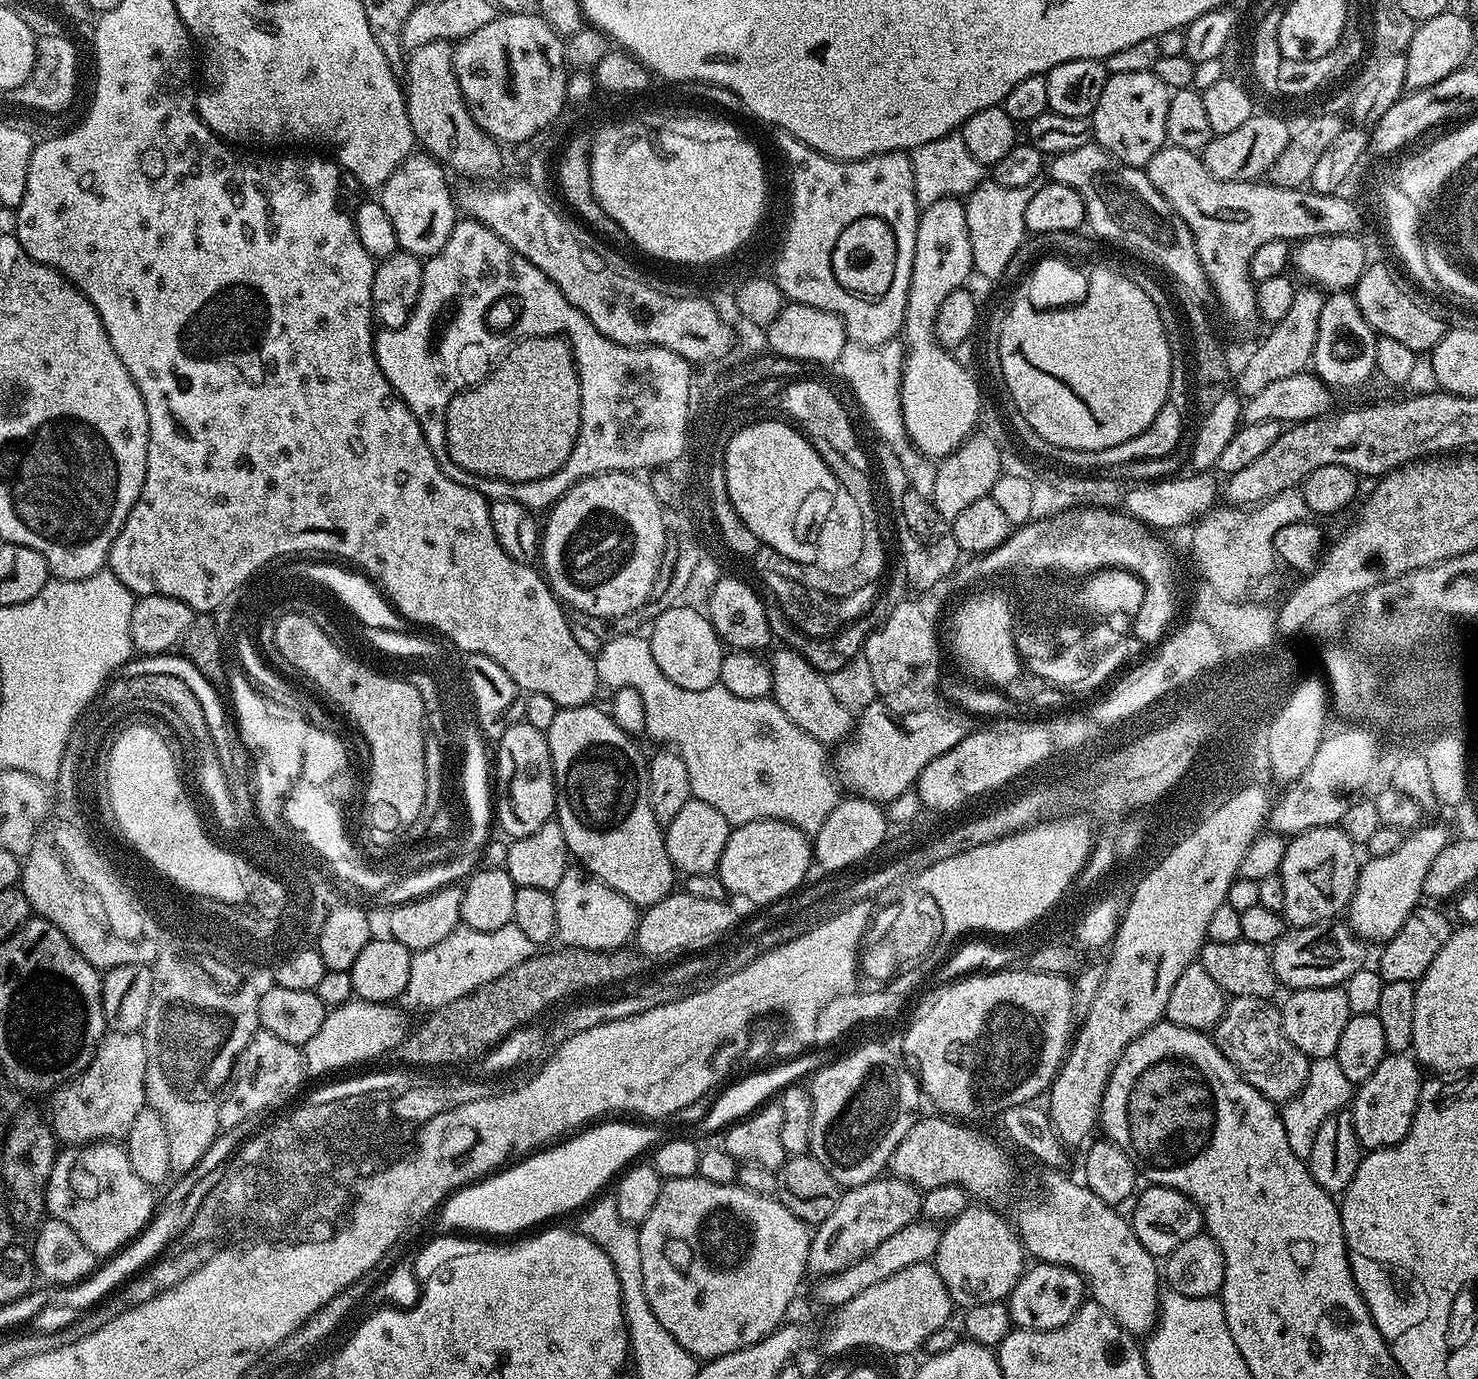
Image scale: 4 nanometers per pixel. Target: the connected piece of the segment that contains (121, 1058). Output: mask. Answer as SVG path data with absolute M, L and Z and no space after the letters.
M140 1032L105 1035L88 1069L51 1093L50 1123L57 1141L64 1146L123 1141L146 1106L144 1083L147 1065L148 1051Z

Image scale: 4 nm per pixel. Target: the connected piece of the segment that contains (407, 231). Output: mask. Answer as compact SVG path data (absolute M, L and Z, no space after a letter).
M423 155L407 156L398 170L390 174L384 187L379 189L378 199L386 214L390 214L390 223L394 225L394 234L398 234L400 248L415 256L427 258L446 246L446 238L450 238L458 219L458 205L453 189L448 189L441 161L431 155Z

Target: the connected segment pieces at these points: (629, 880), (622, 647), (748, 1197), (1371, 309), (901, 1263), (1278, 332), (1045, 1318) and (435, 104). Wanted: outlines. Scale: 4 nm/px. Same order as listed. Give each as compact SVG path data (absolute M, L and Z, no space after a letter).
M589 702L580 704L577 708L560 708L554 714L550 722L548 731L548 745L550 746L550 758L552 759L552 773L556 779L556 814L555 819L562 826L562 835L566 838L568 855L579 867L587 870L591 875L596 876L606 886L618 890L631 904L635 904L637 909L643 910L662 902L662 898L671 896L678 884L678 873L674 865L670 862L670 854L666 850L664 841L665 829L658 822L654 814L654 806L650 802L650 786L648 785L648 760L640 753L640 748L635 744L633 737L607 711L595 708L595 703Z
M643 635L616 636L601 646L594 659L603 687L631 690L634 696L636 691L644 714L644 732L661 740L661 745L674 746L688 767L693 797L714 806L728 825L739 826L755 820L785 820L803 832L814 834L822 830L822 822L826 822L830 810L840 803L842 793L836 789L838 780L830 767L829 753L828 756L824 753L827 752L825 745L794 726L775 700L738 698L721 684L706 690L678 686L658 670L658 662L654 662L654 654Z
M699 1174L690 1178L664 1180L660 1186L658 1202L654 1202L654 1210L646 1214L644 1221L638 1225L640 1233L640 1249L642 1250L642 1283L646 1285L646 1298L650 1298L650 1310L654 1310L654 1318L674 1334L678 1346L682 1346L697 1361L716 1360L719 1356L730 1354L734 1350L742 1350L751 1344L765 1340L771 1332L785 1323L784 1315L796 1296L804 1276L808 1272L808 1255L812 1242L809 1225L798 1219L775 1195L763 1196L760 1192L746 1190L741 1184L723 1184L722 1182L706 1182Z
M1369 263L1364 269L1362 278L1356 283L1354 295L1358 302L1358 310L1362 310L1362 318L1366 318L1373 332L1410 346L1412 352L1431 353L1436 343L1444 337L1446 325L1434 313L1427 312L1420 304L1415 304L1400 289L1399 282L1392 277L1391 270L1384 264Z
M924 1218L902 1226L898 1234L890 1234L890 1238L886 1238L886 1242L882 1242L882 1246L872 1250L866 1258L846 1266L846 1270L823 1277L817 1283L820 1284L816 1288L817 1298L824 1304L839 1306L850 1302L850 1298L858 1298L862 1290L870 1290L870 1286L878 1286L878 1282L886 1282L886 1278L898 1274L898 1270L906 1270L906 1266L929 1263L938 1250L940 1233L941 1229L935 1223Z
M1315 286L1308 287L1297 287L1294 303L1290 305L1290 310L1286 310L1286 318L1267 329L1268 337L1261 342L1260 348L1249 354L1244 369L1238 372L1234 388L1236 384L1235 391L1241 397L1258 394L1270 386L1270 382L1278 382L1278 378L1290 378L1290 374L1303 372L1311 365L1314 346L1318 342L1318 314L1322 314L1325 293Z
M1039 1261L1033 1263L1021 1276L1007 1297L1011 1320L1016 1328L1044 1332L1058 1329L1073 1317L1086 1298L1086 1285L1081 1276L1069 1267Z
M447 40L438 42L426 42L426 46L418 46L411 49L406 56L406 103L408 105L408 117L412 127L413 137L425 144L427 151L433 157L441 161L448 160L449 169L457 168L460 172L465 172L468 178L496 178L500 172L500 167L504 164L504 156L501 145L492 139L490 134L486 134L478 126L478 122L470 114L470 110L464 105L462 90L458 86L458 78L454 74L454 48Z

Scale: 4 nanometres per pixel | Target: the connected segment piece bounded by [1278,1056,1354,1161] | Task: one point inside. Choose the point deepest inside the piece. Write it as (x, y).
(1326, 1090)

